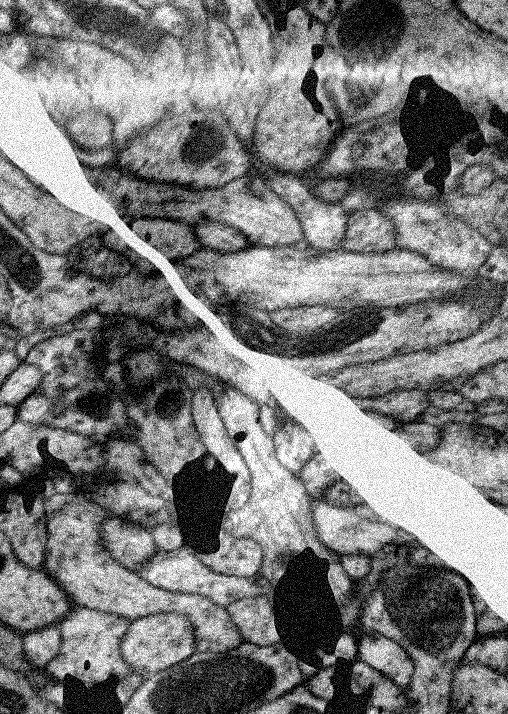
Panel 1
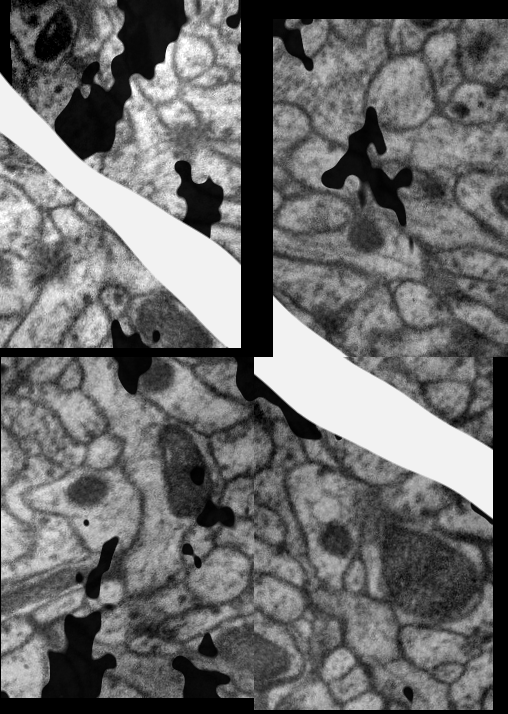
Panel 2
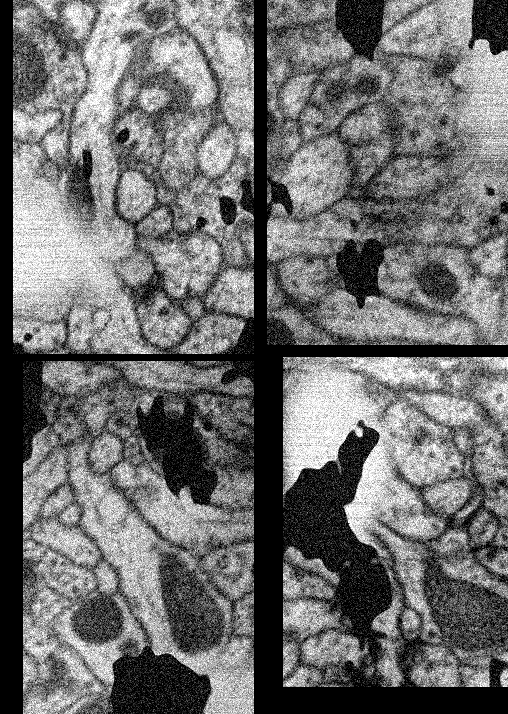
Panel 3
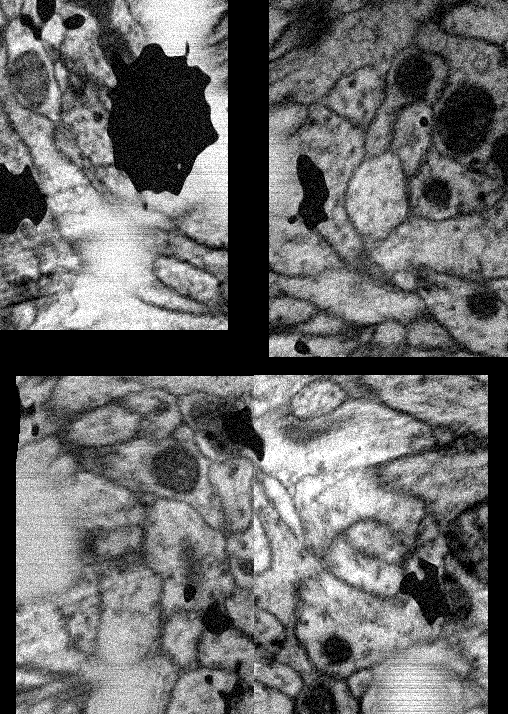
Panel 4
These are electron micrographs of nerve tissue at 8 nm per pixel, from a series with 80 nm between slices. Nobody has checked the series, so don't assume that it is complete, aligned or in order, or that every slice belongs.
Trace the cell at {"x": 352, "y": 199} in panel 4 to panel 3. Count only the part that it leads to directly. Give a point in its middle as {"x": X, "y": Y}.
{"x": 315, "y": 178}

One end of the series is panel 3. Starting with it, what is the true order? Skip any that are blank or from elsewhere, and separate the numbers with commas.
3, 2, 4, 1

